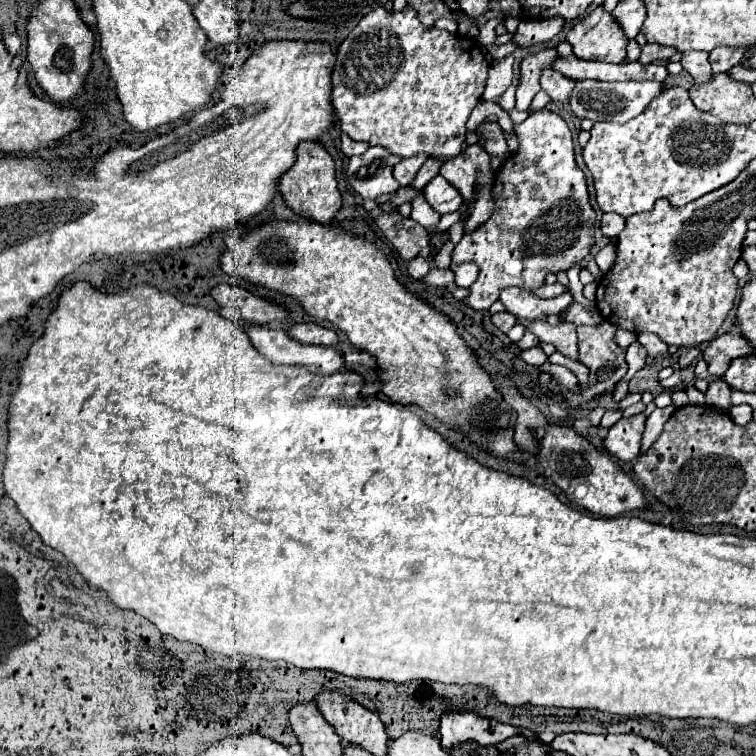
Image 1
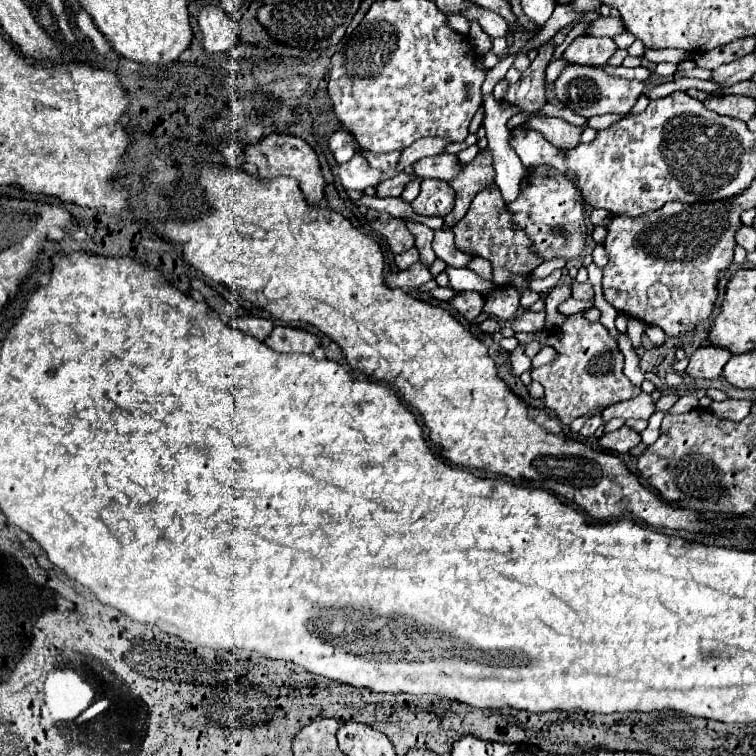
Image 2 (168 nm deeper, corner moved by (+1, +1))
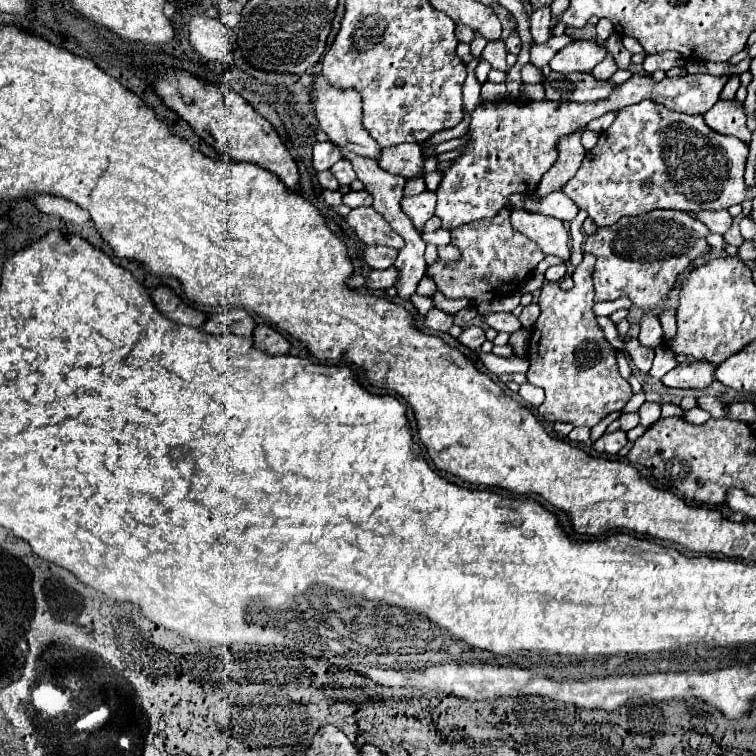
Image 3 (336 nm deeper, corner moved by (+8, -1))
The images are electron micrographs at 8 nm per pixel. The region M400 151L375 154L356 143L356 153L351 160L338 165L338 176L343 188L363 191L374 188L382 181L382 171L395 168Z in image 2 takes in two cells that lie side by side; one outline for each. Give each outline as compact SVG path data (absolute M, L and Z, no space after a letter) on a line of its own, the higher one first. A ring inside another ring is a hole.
M356 143L356 153L366 157L366 160L371 168L379 171L395 168L395 166L399 163L400 157L400 151L388 152L387 154L375 154L365 148L362 148L359 143Z
M357 153L348 162L338 165L338 176L343 188L355 191L377 187L382 181L382 171L371 168L366 157Z

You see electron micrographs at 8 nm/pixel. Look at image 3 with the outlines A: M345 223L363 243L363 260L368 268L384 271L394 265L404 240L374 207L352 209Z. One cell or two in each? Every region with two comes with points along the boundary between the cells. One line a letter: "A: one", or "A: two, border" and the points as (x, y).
A: two, border (364, 246), (372, 244), (388, 245), (399, 250)

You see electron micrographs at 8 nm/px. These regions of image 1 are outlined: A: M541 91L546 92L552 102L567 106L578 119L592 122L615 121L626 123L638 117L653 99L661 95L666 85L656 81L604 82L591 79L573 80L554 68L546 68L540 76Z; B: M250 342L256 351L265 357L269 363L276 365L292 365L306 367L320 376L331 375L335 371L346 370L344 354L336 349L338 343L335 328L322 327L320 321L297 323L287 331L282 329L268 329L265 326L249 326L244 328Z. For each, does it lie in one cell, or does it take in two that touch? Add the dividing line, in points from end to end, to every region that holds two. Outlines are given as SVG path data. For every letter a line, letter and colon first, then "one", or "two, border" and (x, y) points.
A: two, border (576, 80), (569, 95), (567, 106)
B: two, border (287, 331), (293, 339), (301, 343), (334, 347)

